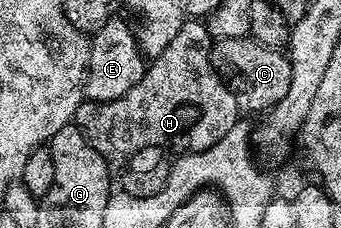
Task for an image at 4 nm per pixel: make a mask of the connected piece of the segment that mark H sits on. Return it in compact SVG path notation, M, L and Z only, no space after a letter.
M195 17L188 18L181 25L177 37L165 46L159 56L150 60L141 81L137 81L137 85L129 89L129 93L104 103L84 101L76 109L74 126L83 129L84 137L107 162L112 180L130 195L145 197L157 193L165 185L176 157L188 151L204 151L217 145L217 141L221 141L221 137L225 137L225 133L229 133L229 129L240 122L240 100L239 103L235 100L236 92L215 71L215 66L211 63L212 46L213 40L207 31L206 22Z

